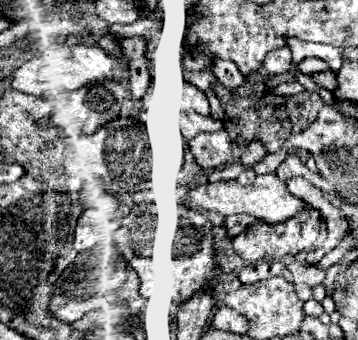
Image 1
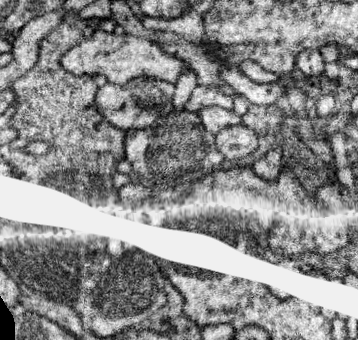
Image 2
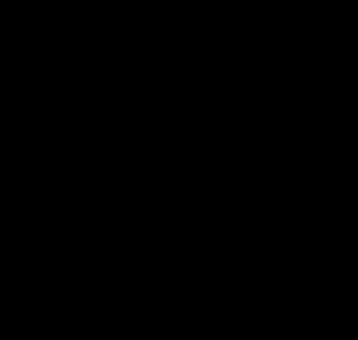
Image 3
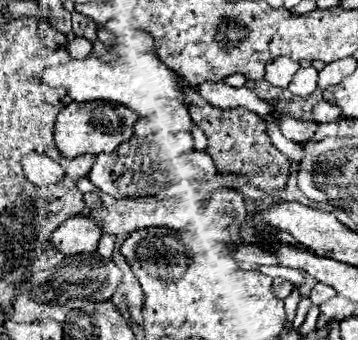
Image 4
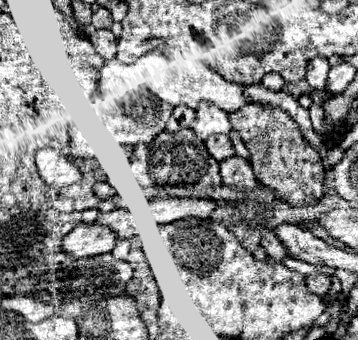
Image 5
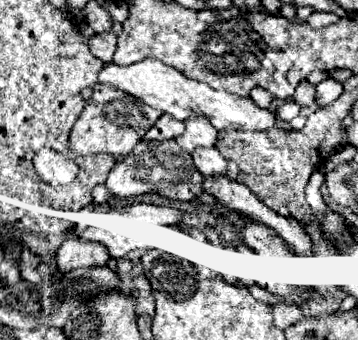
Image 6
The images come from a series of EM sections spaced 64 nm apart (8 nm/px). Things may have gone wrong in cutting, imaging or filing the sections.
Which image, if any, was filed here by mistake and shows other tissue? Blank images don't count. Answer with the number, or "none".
none

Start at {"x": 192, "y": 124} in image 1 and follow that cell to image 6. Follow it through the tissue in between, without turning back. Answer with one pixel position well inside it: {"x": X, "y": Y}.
{"x": 211, "y": 164}

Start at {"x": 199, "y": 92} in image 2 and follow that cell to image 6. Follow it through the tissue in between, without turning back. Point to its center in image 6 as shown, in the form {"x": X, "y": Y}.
{"x": 200, "y": 133}

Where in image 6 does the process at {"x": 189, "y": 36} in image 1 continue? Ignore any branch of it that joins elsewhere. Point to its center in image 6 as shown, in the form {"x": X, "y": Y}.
{"x": 233, "y": 50}

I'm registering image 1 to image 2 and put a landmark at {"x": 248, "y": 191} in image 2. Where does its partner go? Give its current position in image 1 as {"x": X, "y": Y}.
{"x": 229, "y": 200}

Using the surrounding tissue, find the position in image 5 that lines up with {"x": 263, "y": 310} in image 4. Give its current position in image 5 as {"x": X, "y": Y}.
{"x": 304, "y": 306}

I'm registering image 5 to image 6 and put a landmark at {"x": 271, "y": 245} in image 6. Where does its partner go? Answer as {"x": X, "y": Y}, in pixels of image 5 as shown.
{"x": 292, "y": 238}

